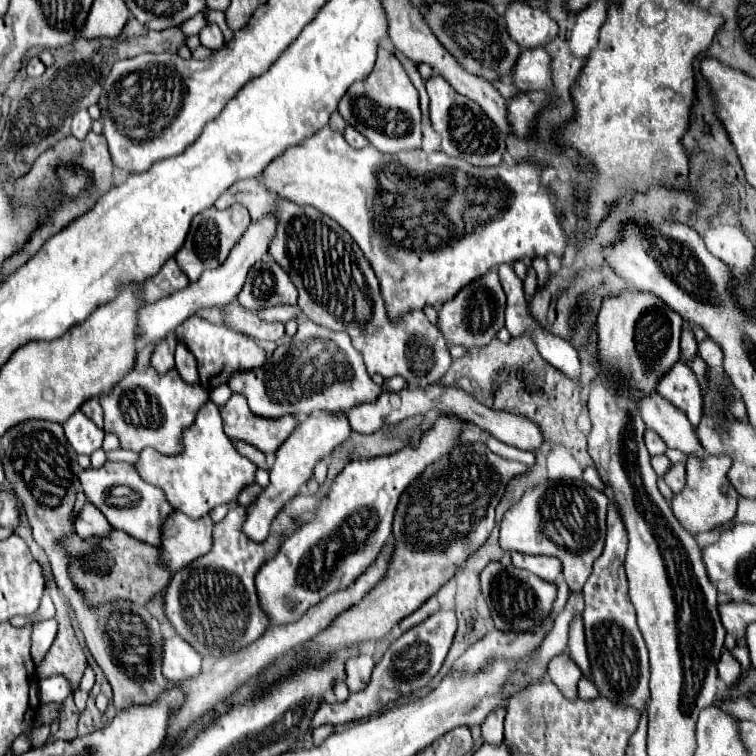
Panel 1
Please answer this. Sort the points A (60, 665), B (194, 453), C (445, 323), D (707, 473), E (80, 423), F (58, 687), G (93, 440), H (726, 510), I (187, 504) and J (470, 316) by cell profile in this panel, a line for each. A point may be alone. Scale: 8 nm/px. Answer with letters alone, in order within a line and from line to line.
A
B I
C J
D H
E G
F

